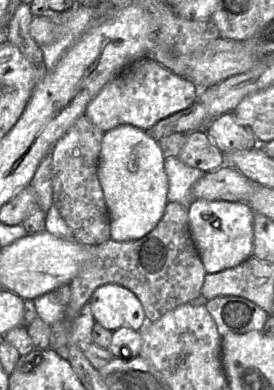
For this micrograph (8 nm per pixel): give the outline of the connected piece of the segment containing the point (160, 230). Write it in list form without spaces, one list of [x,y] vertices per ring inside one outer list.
[[[171,201],[167,203],[164,214],[158,224],[145,236],[130,241],[108,240],[90,248],[90,259],[85,261],[77,274],[70,282],[71,297],[66,306],[66,316],[74,319],[82,307],[89,302],[93,292],[101,285],[116,283],[131,290],[140,300],[145,316],[151,322],[161,318],[171,311],[189,302],[204,302],[201,289],[206,271],[196,249],[189,228],[188,209],[181,203]]]

